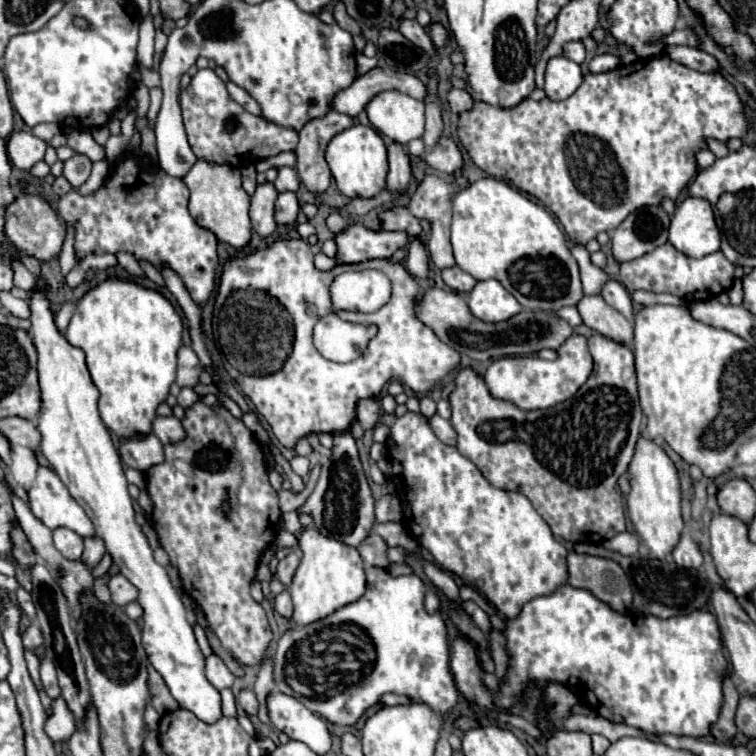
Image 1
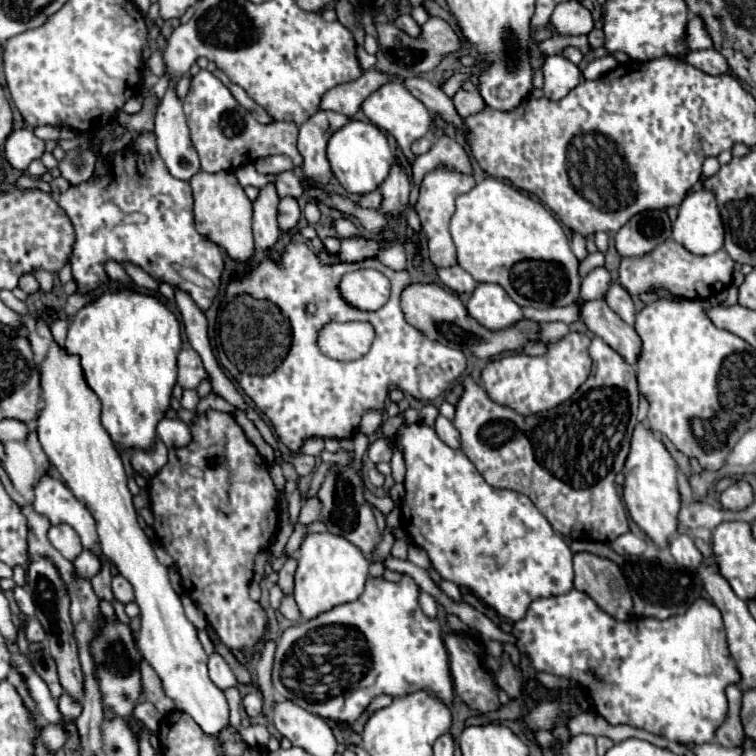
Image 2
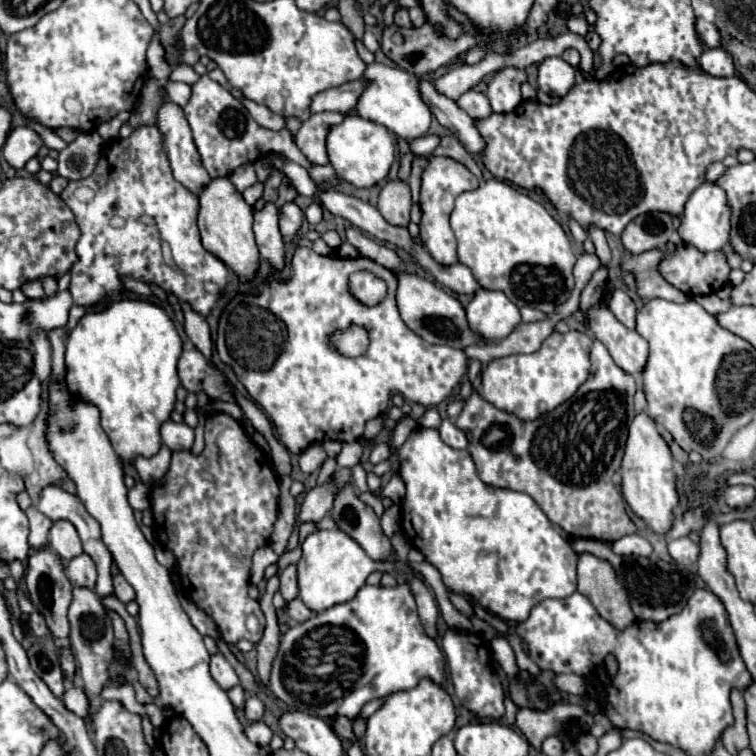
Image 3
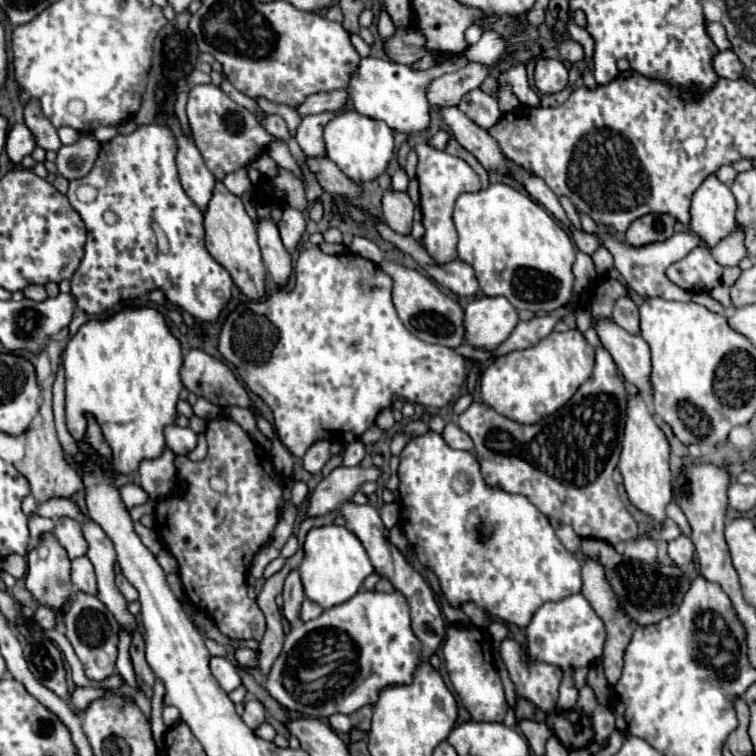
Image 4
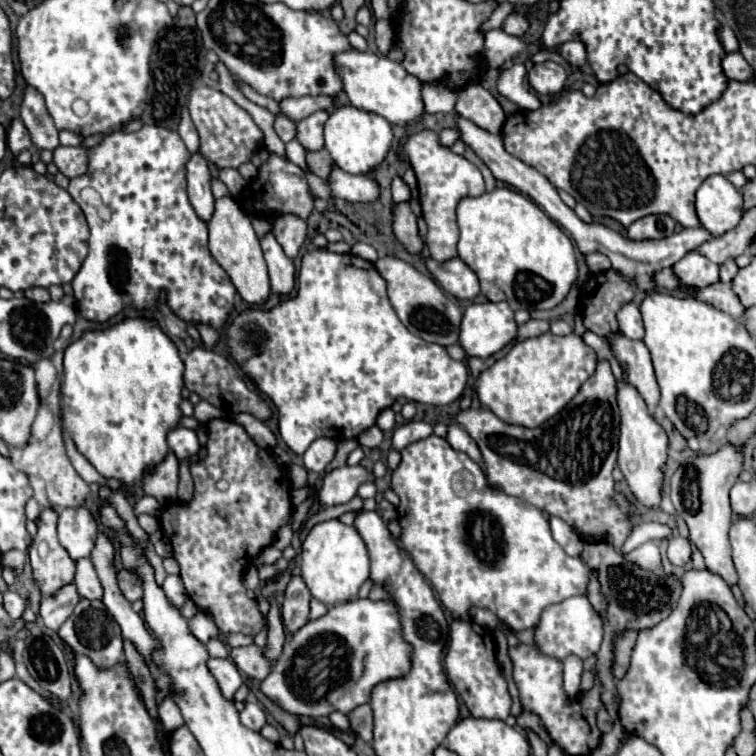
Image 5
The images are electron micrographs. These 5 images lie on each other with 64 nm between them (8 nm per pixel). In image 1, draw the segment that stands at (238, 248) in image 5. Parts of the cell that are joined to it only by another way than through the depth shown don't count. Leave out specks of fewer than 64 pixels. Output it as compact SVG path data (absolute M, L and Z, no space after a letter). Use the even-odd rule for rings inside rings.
M198 160L184 176L184 182L190 188L190 214L202 228L208 228L220 242L236 250L242 250L250 244L250 196L242 188L242 176L238 168Z

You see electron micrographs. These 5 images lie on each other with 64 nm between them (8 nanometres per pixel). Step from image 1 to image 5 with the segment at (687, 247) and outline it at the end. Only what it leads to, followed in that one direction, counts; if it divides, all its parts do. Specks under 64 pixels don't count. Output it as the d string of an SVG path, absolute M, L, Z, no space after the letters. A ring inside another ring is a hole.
M710 176L708 180L704 180L704 184L696 192L696 212L702 222L702 228L710 230L716 238L738 226L744 214L742 204L744 204L744 198L740 196L740 190L724 176Z

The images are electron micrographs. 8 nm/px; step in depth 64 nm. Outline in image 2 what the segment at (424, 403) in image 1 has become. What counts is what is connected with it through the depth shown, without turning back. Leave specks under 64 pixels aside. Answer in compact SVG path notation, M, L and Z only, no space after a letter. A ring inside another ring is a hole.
M426 404L426 406L420 410L420 422L422 422L422 424L432 426L432 424L436 422L436 416L438 416L438 408L432 406L432 404Z

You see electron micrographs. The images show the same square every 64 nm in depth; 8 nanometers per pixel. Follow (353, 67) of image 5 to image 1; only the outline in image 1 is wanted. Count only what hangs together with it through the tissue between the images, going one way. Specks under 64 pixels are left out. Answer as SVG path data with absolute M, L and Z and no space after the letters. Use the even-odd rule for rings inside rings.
M384 90L376 94L366 104L366 114L378 132L404 148L410 140L424 134L424 102L398 90Z

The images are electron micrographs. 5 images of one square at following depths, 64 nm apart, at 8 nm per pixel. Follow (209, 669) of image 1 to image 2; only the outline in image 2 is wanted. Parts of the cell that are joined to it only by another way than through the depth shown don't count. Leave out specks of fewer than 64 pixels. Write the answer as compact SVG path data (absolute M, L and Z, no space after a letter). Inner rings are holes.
M214 652L214 654L210 656L208 670L210 670L210 680L212 680L220 690L226 690L226 688L232 688L232 686L238 684L238 680L236 680L236 676L232 674L230 666L226 664L226 660L224 660L218 652Z

